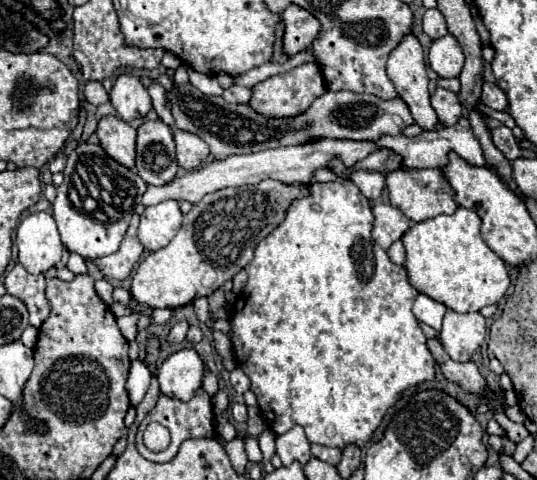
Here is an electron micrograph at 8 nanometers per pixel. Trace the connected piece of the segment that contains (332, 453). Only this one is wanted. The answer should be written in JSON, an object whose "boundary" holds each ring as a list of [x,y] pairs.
{"boundary":[[[314,444],[312,446],[312,456],[322,460],[322,462],[330,462],[330,464],[338,464],[340,462],[340,456],[342,456],[342,450],[340,448],[328,448],[328,446],[318,446]]]}

